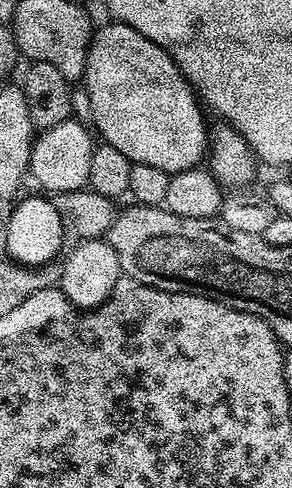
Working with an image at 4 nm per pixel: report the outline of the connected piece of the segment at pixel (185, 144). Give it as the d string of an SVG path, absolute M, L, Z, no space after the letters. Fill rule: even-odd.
M110 24L93 35L86 61L86 98L94 113L94 122L102 133L101 141L128 156L130 163L153 164L170 175L192 170L208 154L208 125L202 115L203 103L193 86L187 82L170 54L148 40L131 26Z

